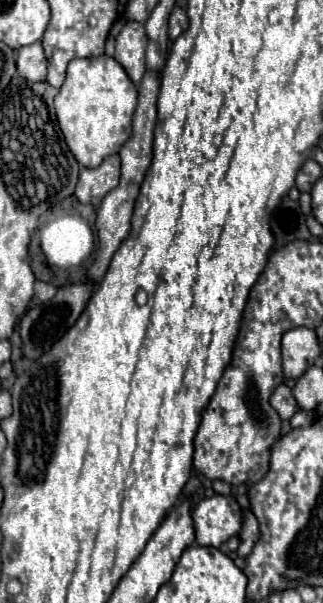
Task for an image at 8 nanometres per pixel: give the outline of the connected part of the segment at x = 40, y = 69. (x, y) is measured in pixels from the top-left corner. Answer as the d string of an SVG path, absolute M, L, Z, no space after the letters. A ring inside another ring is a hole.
M30 44L24 46L22 50L18 50L16 54L16 66L18 66L18 74L28 80L28 82L44 82L46 80L46 68L48 68L48 60L42 52L42 44Z

